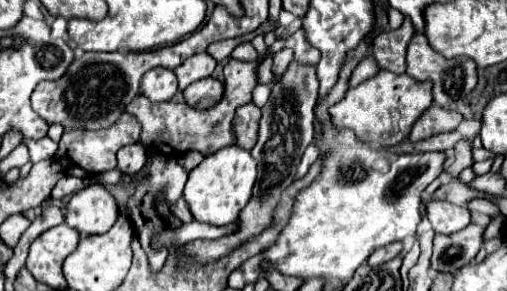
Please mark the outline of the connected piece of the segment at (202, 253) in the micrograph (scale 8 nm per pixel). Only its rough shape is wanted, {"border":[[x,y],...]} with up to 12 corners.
{"border":[[291,61],[261,107],[257,183],[239,231],[191,241],[209,263],[273,219],[313,141],[315,65]]}

